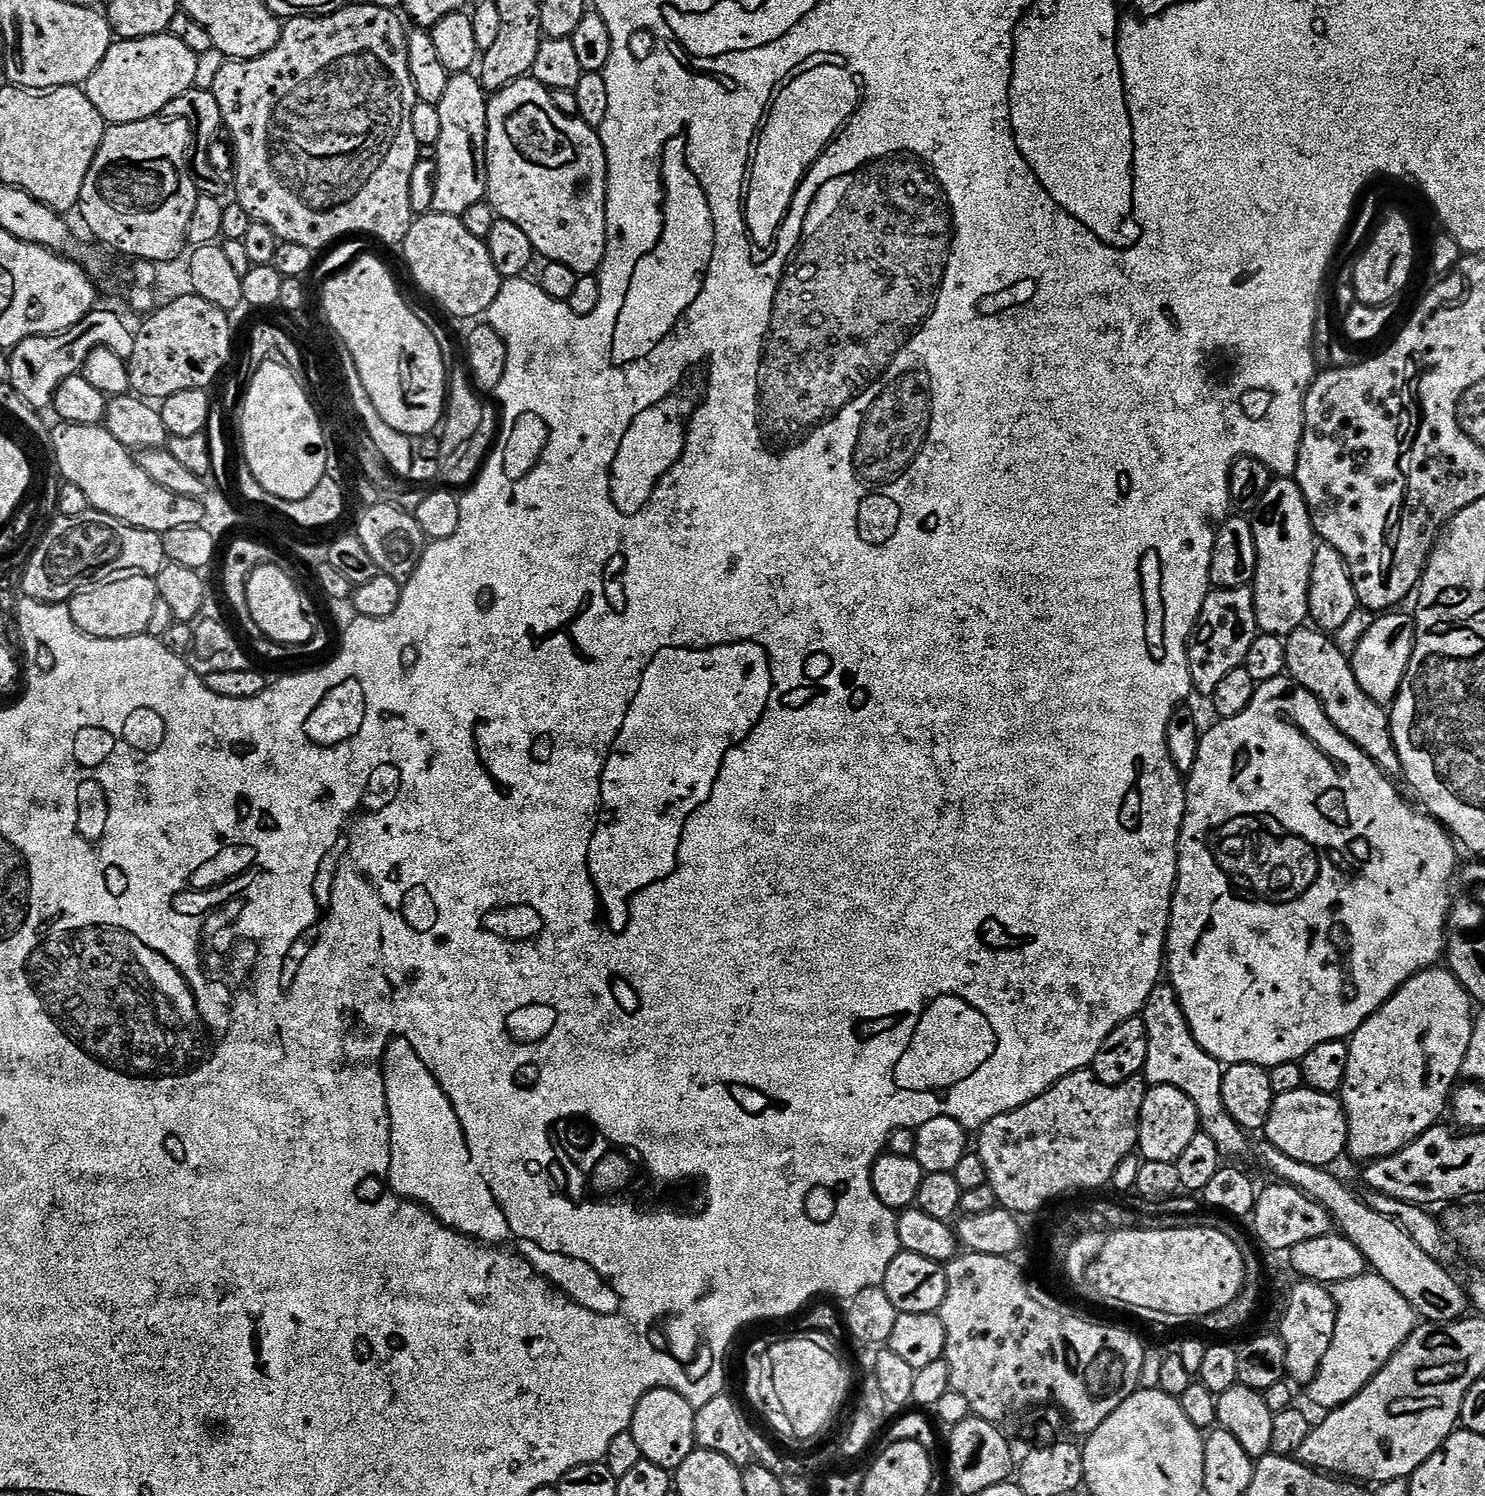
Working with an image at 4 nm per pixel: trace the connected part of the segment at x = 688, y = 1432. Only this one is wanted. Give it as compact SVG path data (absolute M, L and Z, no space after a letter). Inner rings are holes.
M652 1388L638 1402L630 1431L638 1442L638 1450L643 1459L675 1470L697 1447L696 1408L675 1388Z

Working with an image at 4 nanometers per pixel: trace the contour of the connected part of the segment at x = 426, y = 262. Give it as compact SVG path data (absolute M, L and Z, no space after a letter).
M433 211L427 215L413 219L402 245L404 260L417 286L452 316L483 317L498 298L502 283L487 243L468 230L459 216Z

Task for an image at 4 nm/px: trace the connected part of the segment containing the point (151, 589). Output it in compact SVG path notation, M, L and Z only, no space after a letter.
M124 574L107 582L97 582L91 588L81 588L67 601L67 606L78 630L94 638L113 640L145 635L153 617L154 602L158 598L160 592L153 577Z

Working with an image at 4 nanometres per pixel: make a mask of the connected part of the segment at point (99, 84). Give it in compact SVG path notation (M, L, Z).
M171 34L117 39L82 87L98 114L102 114L105 125L129 124L159 117L174 98L196 87L197 74L198 53Z

